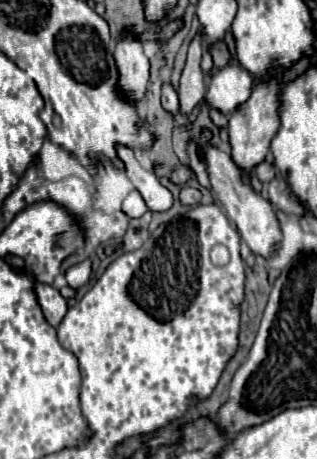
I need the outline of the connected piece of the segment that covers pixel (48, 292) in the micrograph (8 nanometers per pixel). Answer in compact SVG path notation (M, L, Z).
M36 282L34 284L34 292L36 292L36 300L46 316L46 320L52 324L52 326L58 326L60 320L64 318L68 306L66 306L66 300L60 296L60 292L50 286L50 284L42 284L42 282Z

